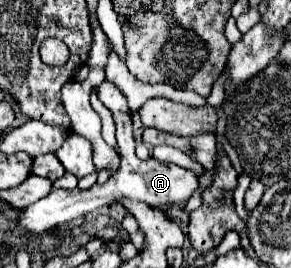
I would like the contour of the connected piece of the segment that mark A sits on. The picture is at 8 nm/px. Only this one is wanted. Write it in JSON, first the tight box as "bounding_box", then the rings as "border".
{"bounding_box":[19,81,201,235],"border":[[[103,81],[99,85],[99,99],[105,107],[109,107],[113,111],[113,119],[117,125],[117,145],[119,145],[119,155],[121,155],[121,167],[119,171],[107,179],[107,183],[95,183],[91,189],[53,189],[47,197],[35,201],[33,205],[29,205],[23,215],[19,225],[25,227],[31,235],[37,235],[45,229],[57,227],[61,223],[69,223],[73,219],[83,217],[85,213],[91,211],[99,211],[119,199],[131,199],[131,201],[143,201],[151,207],[165,207],[171,203],[187,203],[195,191],[201,191],[201,179],[197,173],[183,169],[175,163],[161,163],[161,161],[141,161],[135,155],[135,141],[133,141],[133,133],[131,133],[131,117],[129,117],[129,107],[127,101],[123,97],[123,93],[109,81]]]}

